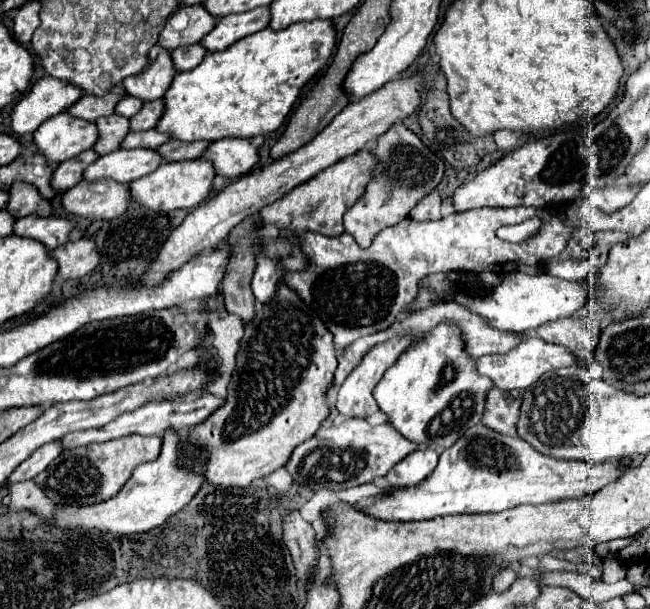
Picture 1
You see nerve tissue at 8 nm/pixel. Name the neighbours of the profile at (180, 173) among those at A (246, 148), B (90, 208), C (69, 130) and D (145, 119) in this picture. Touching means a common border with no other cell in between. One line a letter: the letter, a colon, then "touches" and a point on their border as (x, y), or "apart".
A: touches (211, 165)
B: touches (129, 192)
C: apart
D: apart

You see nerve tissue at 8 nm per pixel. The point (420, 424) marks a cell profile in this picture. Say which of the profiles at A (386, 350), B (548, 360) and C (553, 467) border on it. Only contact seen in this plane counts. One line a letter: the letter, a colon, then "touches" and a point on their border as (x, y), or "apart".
A: touches (385, 372)
B: touches (483, 374)
C: touches (460, 437)

